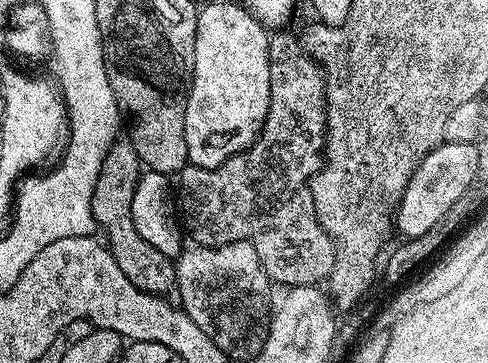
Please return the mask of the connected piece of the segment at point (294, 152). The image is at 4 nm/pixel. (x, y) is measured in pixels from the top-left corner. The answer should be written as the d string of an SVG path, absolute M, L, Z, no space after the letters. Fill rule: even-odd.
M279 30L269 39L269 110L263 123L263 129L259 131L259 137L250 144L243 152L238 152L230 156L221 166L216 168L202 168L196 164L188 162L179 173L177 173L177 208L181 213L181 224L186 235L191 236L196 245L200 248L216 248L225 246L229 242L238 240L248 240L257 250L257 258L261 262L263 272L267 279L276 285L283 284L287 288L296 288L306 284L322 285L330 277L335 261L335 247L329 238L327 231L321 226L321 222L315 213L313 198L311 197L311 179L319 172L323 166L323 153L327 146L327 85L323 82L323 70L319 63L315 61L310 51L294 36L291 30Z

